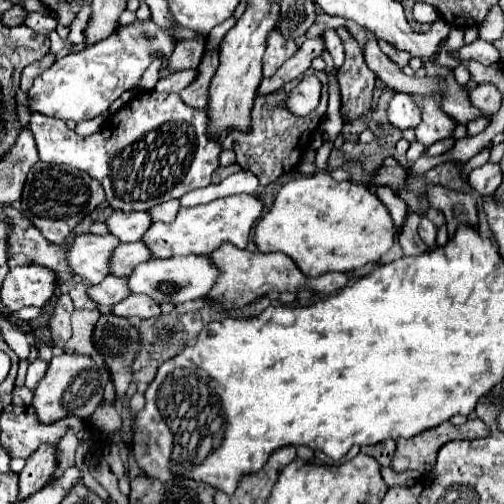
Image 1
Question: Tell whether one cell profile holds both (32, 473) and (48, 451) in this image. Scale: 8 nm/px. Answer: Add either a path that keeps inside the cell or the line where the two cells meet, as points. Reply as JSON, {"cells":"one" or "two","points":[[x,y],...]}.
{"cells":"one","points":[[41,464]]}

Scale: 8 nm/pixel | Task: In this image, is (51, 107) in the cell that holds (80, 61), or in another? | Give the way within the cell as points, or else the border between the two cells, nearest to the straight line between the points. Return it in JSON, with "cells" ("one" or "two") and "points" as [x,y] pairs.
{"cells":"one","points":[[64,94]]}

